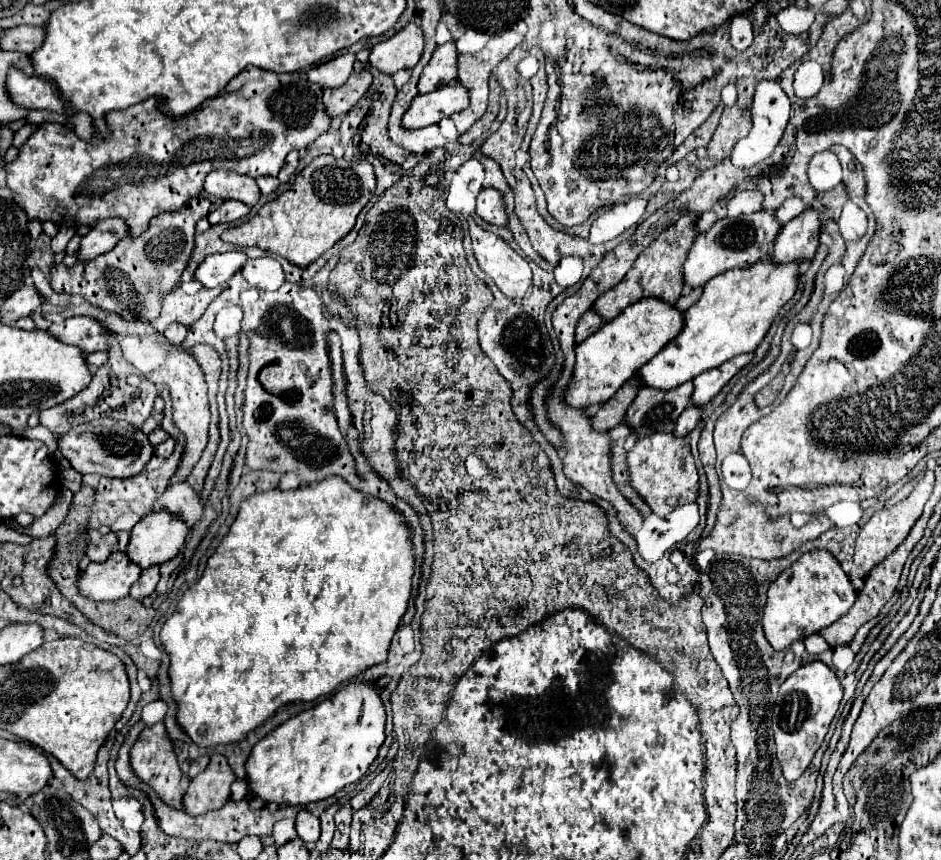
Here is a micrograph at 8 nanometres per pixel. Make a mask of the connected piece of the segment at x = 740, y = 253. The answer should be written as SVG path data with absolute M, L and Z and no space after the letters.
M756 212L750 216L738 218L722 218L712 224L712 228L700 236L696 236L688 258L684 262L684 284L690 288L704 286L710 278L730 270L730 268L748 268L758 260L770 256L770 244L780 232L780 224L772 212Z

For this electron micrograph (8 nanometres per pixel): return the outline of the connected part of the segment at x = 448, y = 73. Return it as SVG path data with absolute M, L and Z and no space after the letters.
M454 42L438 46L420 74L418 94L428 94L444 84L456 84L456 74L458 74L456 62L458 62L458 52Z

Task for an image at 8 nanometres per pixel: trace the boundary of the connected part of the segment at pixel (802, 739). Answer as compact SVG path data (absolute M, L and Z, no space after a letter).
M808 662L798 668L792 676L788 676L776 698L776 706L772 712L772 732L776 742L776 758L782 770L782 776L788 782L796 782L802 772L808 768L816 750L820 748L828 726L840 706L842 686L838 676L824 662Z

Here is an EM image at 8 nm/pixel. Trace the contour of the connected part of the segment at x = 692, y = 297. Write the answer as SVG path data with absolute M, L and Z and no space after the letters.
M702 288L692 290L688 296L680 296L672 306L674 306L674 308L678 308L678 310L686 310L686 308L690 308L690 306L700 298L700 294L702 294Z

